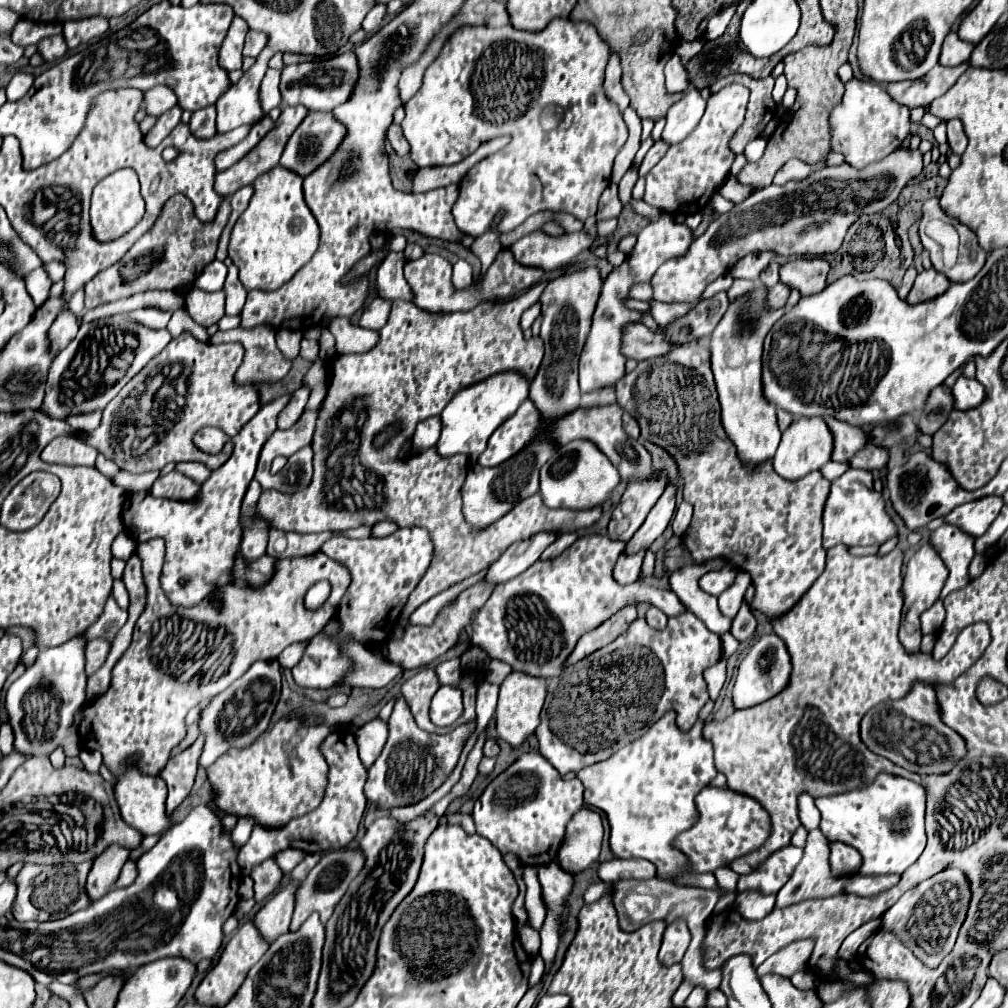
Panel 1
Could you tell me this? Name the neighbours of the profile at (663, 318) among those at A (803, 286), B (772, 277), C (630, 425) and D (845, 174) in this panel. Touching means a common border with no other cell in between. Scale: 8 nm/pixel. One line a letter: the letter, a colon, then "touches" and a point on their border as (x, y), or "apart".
A: apart
B: apart
C: apart
D: touches (673, 302)

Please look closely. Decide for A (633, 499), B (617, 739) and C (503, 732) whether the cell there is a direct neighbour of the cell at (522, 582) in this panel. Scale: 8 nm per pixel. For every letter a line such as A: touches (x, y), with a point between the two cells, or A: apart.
A: touches (613, 539)
B: touches (679, 614)
C: touches (530, 674)

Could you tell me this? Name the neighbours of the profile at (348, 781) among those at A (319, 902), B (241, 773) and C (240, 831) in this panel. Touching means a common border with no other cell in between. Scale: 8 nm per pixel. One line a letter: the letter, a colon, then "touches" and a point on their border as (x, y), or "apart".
A: touches (334, 850)
B: touches (323, 791)
C: touches (249, 836)

